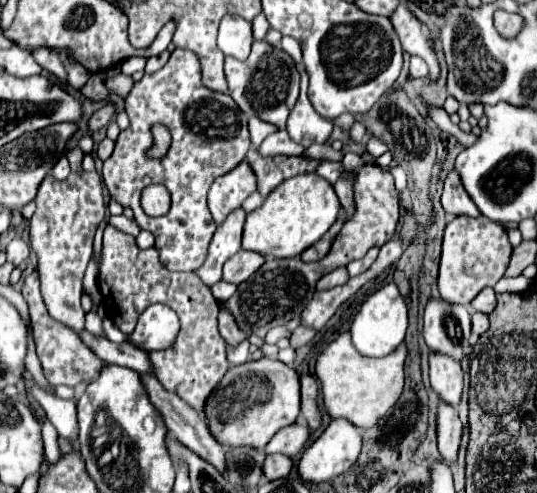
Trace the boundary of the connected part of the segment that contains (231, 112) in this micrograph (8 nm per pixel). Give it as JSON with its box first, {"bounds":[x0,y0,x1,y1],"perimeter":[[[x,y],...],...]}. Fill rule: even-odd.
{"bounds":[102,49,252,271],"perimeter":[[[174,49],[168,63],[156,71],[146,73],[134,83],[126,113],[130,117],[128,129],[120,131],[114,153],[104,161],[102,177],[110,197],[134,211],[134,219],[156,237],[156,249],[162,265],[170,271],[194,271],[206,259],[210,237],[216,223],[206,205],[206,193],[216,177],[228,173],[238,165],[252,141],[248,133],[248,117],[238,109],[228,93],[210,91],[202,85],[202,69],[194,51]],[[164,123],[172,133],[170,155],[164,159],[148,159],[146,151],[152,147],[150,127]],[[160,183],[172,195],[172,207],[164,217],[148,217],[140,207],[140,193],[144,187]]]}

